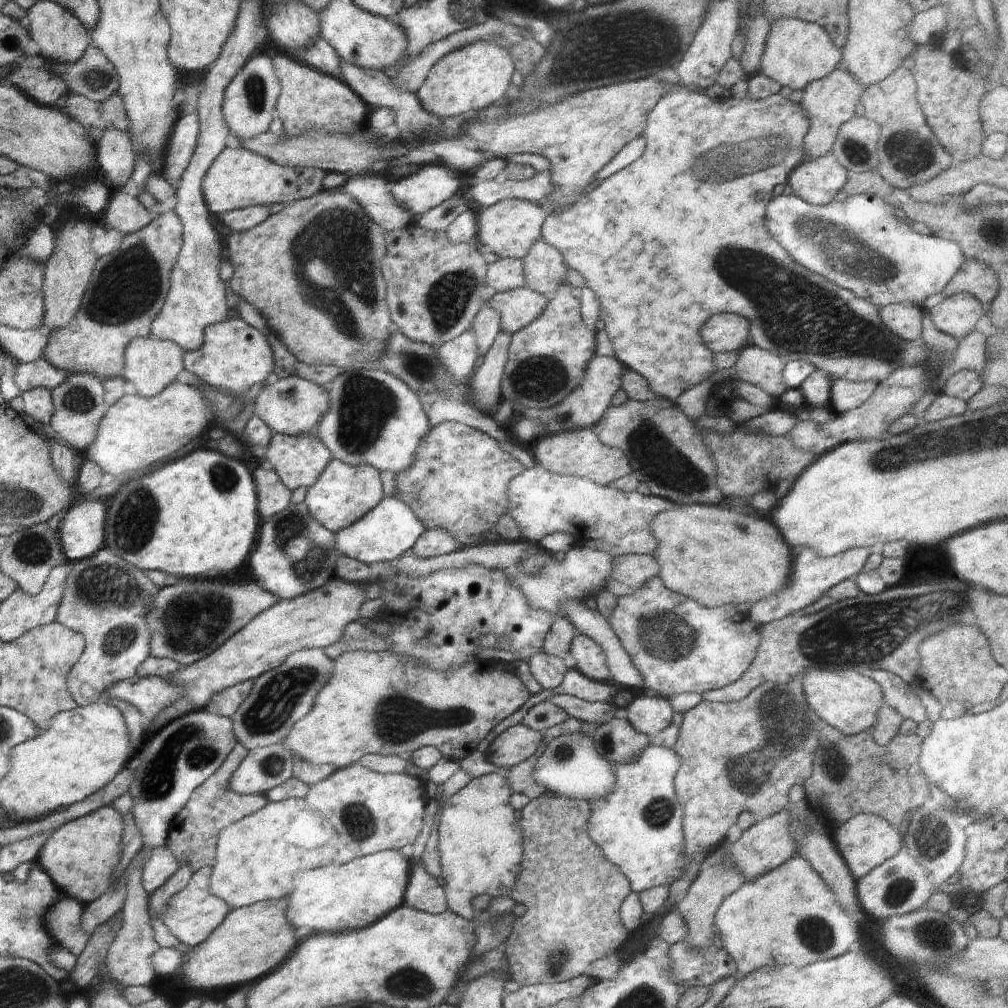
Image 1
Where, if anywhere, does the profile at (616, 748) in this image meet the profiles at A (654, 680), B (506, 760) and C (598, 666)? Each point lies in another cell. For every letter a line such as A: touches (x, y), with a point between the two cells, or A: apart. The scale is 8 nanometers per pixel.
A: apart
B: apart
C: apart

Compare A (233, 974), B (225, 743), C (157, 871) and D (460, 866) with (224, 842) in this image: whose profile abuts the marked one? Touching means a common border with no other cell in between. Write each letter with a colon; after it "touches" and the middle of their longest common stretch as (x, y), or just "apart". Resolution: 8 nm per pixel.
A: touches (259, 901)
B: apart
C: apart
D: apart

